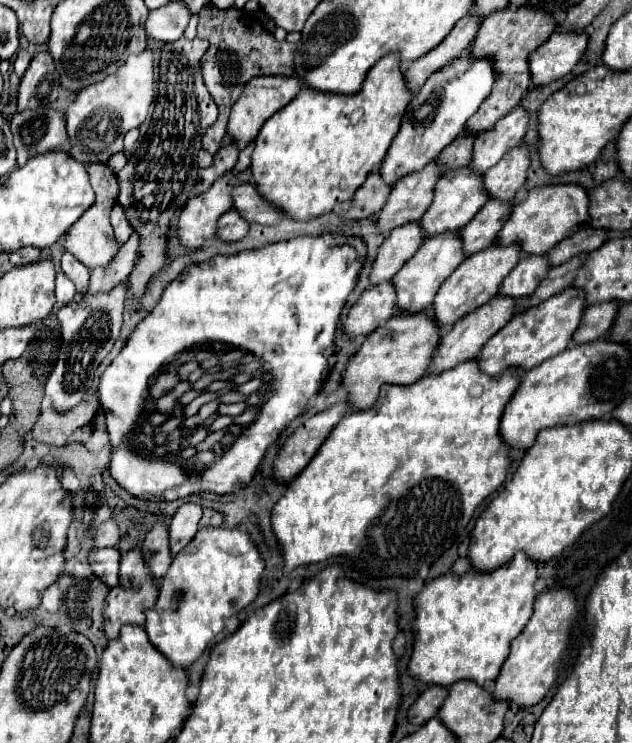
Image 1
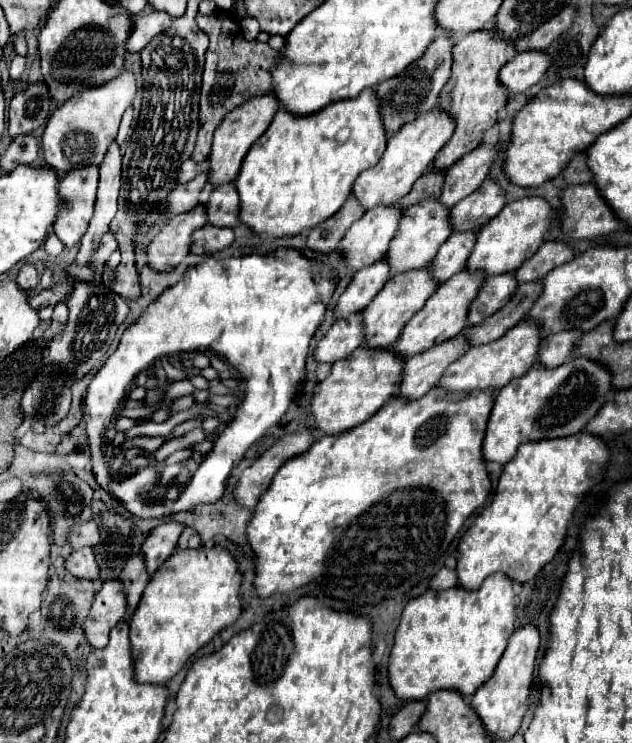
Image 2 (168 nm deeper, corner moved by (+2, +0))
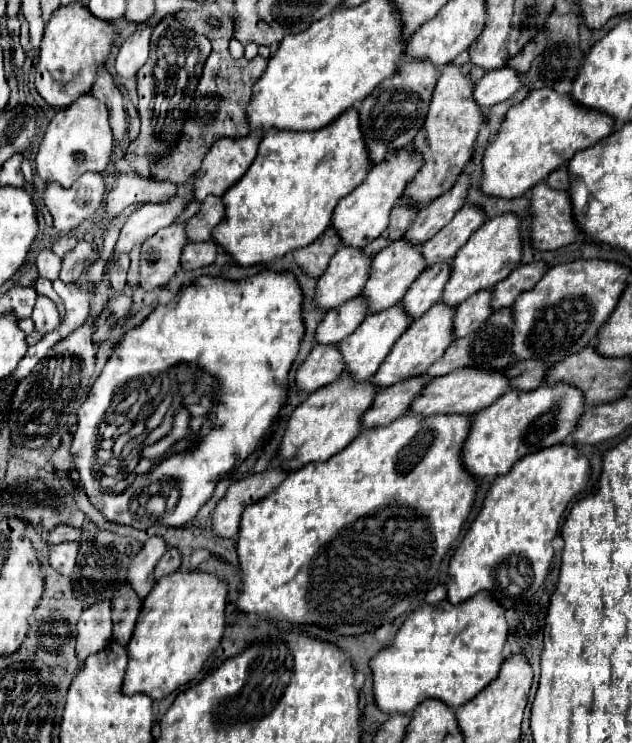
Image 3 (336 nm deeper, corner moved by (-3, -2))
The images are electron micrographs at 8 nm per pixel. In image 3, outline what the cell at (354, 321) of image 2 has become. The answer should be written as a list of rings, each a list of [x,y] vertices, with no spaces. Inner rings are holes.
[[[315,345],[311,355],[299,365],[295,373],[295,387],[301,393],[313,393],[333,381],[343,373],[343,363],[339,363],[337,345]]]

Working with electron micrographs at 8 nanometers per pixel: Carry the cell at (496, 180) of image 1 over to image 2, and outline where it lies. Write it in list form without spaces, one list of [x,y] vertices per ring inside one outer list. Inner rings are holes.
[[[486,179],[474,193],[470,193],[458,205],[452,207],[454,231],[482,227],[486,221],[496,217],[504,205],[506,205],[504,189],[496,181]]]

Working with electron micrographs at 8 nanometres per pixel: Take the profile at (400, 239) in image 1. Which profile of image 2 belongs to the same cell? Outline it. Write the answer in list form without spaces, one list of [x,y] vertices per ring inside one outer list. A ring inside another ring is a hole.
[[[386,257],[356,271],[352,283],[342,293],[336,305],[336,317],[346,317],[354,311],[362,311],[374,299],[374,295],[384,287],[388,277],[390,277],[390,263]]]

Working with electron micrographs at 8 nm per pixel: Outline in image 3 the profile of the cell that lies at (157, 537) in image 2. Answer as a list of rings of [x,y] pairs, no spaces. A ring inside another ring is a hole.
[[[151,537],[145,547],[133,557],[127,569],[127,583],[133,587],[137,597],[143,601],[153,587],[153,569],[161,555],[167,551],[167,545],[159,537]]]

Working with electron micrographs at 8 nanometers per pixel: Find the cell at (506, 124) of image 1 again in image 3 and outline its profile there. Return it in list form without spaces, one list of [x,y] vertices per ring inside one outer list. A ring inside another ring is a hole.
[[[459,175],[451,191],[447,191],[427,207],[423,207],[417,213],[417,219],[407,227],[403,241],[419,247],[425,241],[429,241],[437,231],[441,231],[451,221],[451,217],[459,211],[459,207],[463,207],[467,195],[467,183],[469,183],[467,175]]]

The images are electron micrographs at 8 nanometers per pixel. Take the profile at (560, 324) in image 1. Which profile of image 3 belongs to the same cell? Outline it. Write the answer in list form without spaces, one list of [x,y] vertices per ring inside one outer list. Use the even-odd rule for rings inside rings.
[[[459,369],[449,375],[437,377],[427,387],[423,387],[421,395],[411,403],[409,413],[421,415],[421,417],[433,417],[433,415],[473,415],[485,407],[489,407],[497,397],[501,397],[507,391],[507,379],[503,379],[503,371],[485,371],[485,369]]]

